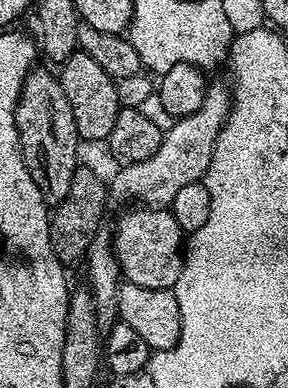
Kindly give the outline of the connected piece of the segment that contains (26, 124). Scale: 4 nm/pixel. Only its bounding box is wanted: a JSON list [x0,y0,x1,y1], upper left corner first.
[16,69,78,205]

